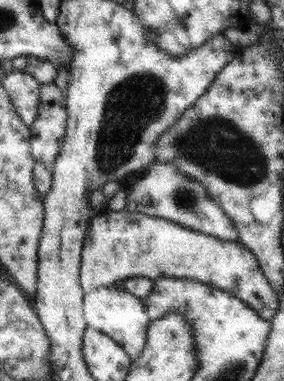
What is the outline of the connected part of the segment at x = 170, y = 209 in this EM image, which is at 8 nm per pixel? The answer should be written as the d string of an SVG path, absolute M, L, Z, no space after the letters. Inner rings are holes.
M153 161L143 173L144 176L126 188L127 210L137 210L151 217L163 218L220 240L238 242L237 229L231 218L220 208L201 182L179 171L172 163L160 161Z

